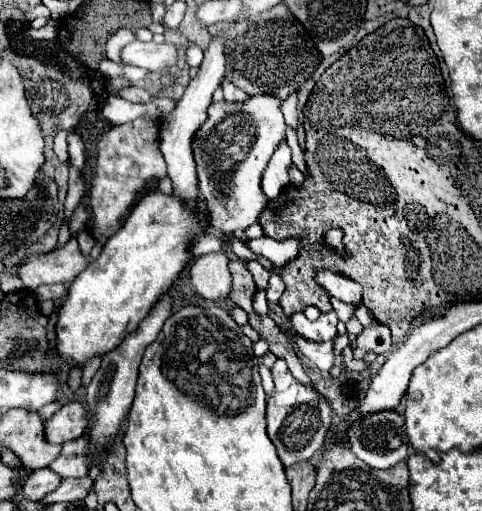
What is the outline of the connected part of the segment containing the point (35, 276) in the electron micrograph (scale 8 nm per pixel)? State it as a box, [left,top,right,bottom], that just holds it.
[17,238,89,290]

